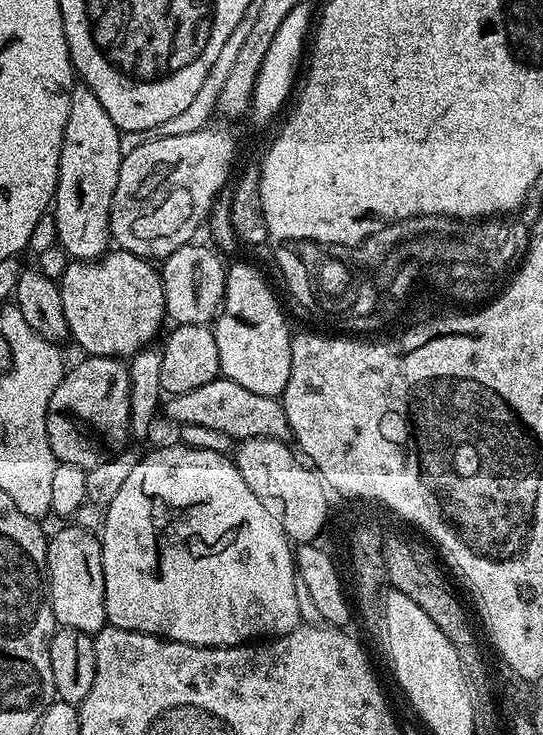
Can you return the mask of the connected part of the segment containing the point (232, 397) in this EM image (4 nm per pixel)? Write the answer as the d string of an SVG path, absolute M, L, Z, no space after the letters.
M223 378L206 382L206 386L198 386L198 390L190 390L186 394L168 396L162 412L176 424L214 430L218 434L226 434L234 442L250 438L287 441L290 436L284 405L277 397L254 394L246 390L246 386L238 386L238 382Z

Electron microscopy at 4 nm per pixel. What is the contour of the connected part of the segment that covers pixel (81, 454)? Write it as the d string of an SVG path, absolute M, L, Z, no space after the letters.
M85 355L76 365L65 371L58 390L50 394L48 413L46 414L46 438L50 438L50 450L54 450L57 461L61 464L78 466L85 470L98 466L108 459L108 444L115 442L119 436L127 437L128 415L130 414L130 378L128 364L115 356Z

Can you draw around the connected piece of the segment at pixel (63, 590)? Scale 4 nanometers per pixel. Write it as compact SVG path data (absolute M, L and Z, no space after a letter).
M79 526L71 527L51 533L48 541L48 594L52 598L52 609L59 627L95 634L106 627L108 619L104 605L104 571L100 538L95 531Z

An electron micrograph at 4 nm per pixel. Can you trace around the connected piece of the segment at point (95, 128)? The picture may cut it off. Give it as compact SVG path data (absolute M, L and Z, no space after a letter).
M82 82L73 83L70 114L66 118L66 130L62 134L62 150L58 158L54 207L50 212L56 220L59 247L64 247L72 255L69 257L73 261L99 260L109 251L110 202L114 202L114 186L118 186L118 170L122 159L120 133L92 91Z

